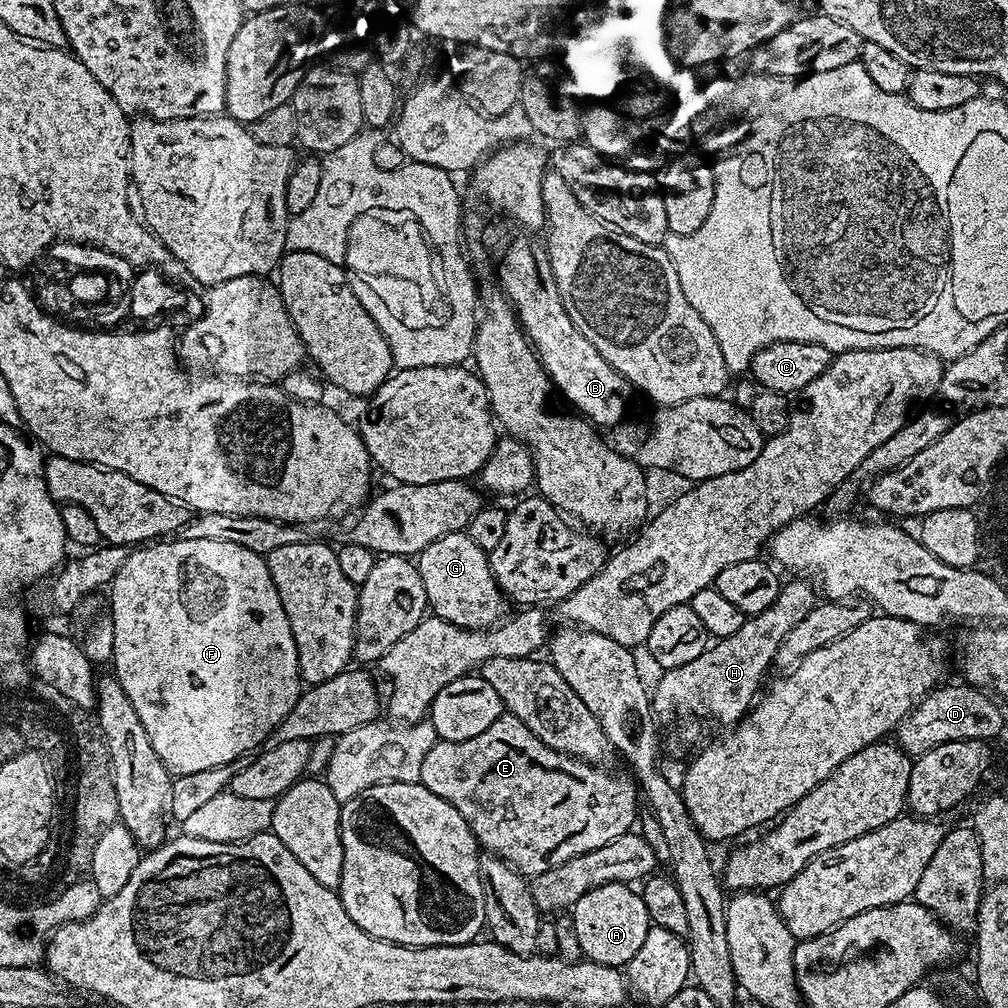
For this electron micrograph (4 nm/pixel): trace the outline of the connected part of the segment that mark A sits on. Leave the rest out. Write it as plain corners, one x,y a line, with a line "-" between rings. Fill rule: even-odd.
602,884
591,888
578,898
570,913
574,934
578,936
583,955
595,964
623,969
638,954
650,927
648,911
643,895
635,887
626,884

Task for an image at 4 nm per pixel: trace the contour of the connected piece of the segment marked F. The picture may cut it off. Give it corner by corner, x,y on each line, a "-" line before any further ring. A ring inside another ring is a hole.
164,538
159,542
133,547
129,551
126,562
122,562
120,569
114,574
111,592
110,603
114,618
111,667
116,667
116,680
122,690
126,690
126,698
130,698
134,710
138,710
142,726
146,726
146,734
150,738
150,746
154,746
154,754
162,758
173,777
210,770
211,767
234,762
234,758
239,756
248,756
251,748
259,749
264,739
294,709
294,704
302,693
298,650
294,646
294,634
290,634
290,618
286,618
286,610
282,610
282,598
278,598
278,590
270,578
265,557
254,554
254,550
246,550
246,546
237,546
234,542
210,542
206,538

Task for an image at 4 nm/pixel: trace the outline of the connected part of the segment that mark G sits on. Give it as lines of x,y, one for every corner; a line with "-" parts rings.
467,531
442,534
414,560
431,615
459,628
491,628
505,619
506,597
492,574
488,553
470,542

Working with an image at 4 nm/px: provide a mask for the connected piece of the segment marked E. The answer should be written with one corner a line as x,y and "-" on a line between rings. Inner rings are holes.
505,714
499,716
490,726
486,726
486,730
482,730
482,734
478,734
478,738
466,738
466,742
450,742
449,740
438,739
430,752
426,754
426,758
422,760
419,783
424,784
426,790
430,790
430,794
438,794
438,798
450,802
450,806
454,806
454,810
458,810
458,814
462,814
466,826
470,826
477,845
485,853
492,853
500,857
505,863
517,869
520,875
531,878
550,870
554,866
562,866
562,862
570,862
570,858
578,858
590,850
598,850
598,846
606,846
606,842
614,842
614,838
626,834
637,823
637,785
627,775
625,775
626,777
616,777
611,776
606,771
608,770
603,767
593,766
578,757
568,756
566,753
551,749
545,742
540,741
522,721

